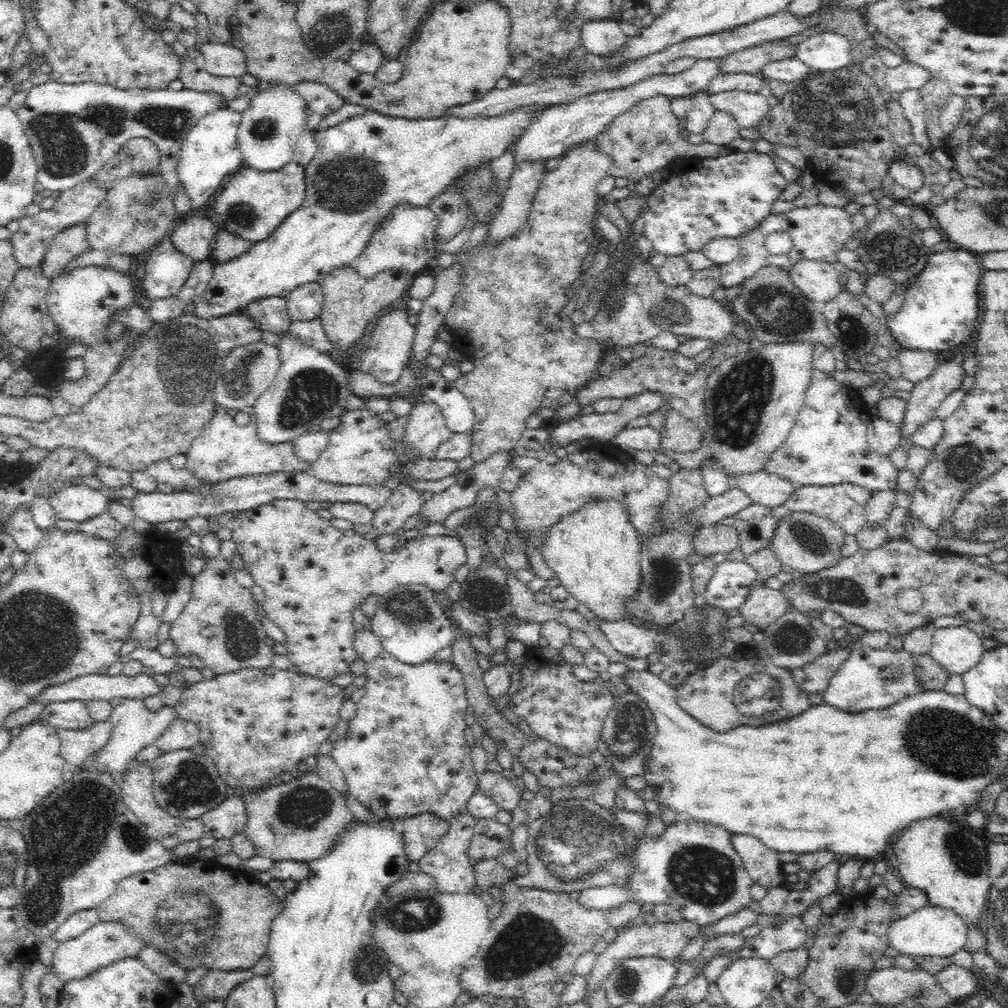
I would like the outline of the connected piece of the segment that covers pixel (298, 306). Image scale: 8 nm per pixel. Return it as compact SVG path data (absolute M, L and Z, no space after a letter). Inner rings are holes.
M306 282L294 288L286 297L286 302L293 321L314 320L322 314L323 290L316 282Z

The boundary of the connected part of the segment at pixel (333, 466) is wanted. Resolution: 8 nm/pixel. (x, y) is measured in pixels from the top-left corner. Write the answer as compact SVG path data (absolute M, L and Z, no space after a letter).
M361 407L359 409L345 410L340 416L340 424L329 432L328 446L320 456L311 462L310 473L322 482L339 485L378 485L388 477L390 468L396 464L398 456L394 451L394 442L390 439L388 423L382 421L378 414Z

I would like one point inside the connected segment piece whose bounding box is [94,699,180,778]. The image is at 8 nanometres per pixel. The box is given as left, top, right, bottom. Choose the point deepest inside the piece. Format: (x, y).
(135, 727)

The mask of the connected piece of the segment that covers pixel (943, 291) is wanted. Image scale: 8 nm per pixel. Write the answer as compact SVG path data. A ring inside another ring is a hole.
M954 246L945 252L930 254L926 261L924 270L908 286L900 310L887 318L886 327L890 329L892 338L896 339L900 347L932 351L937 354L962 344L976 330L975 325L981 317L981 310L978 307L980 299L978 280L980 280L982 268L977 255Z

